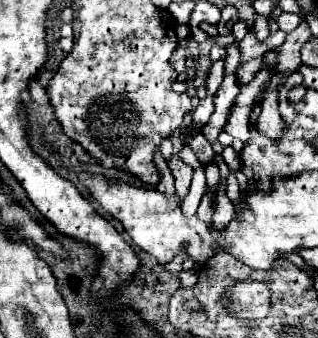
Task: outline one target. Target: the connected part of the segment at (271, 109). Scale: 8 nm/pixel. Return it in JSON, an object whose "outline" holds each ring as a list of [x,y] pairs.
{"outline":[[[278,83],[262,101],[262,111],[258,115],[258,121],[254,123],[254,127],[260,133],[266,133],[268,137],[274,137],[274,141],[278,141],[278,137],[282,137],[282,131],[286,129],[286,123],[282,121],[280,113],[278,113],[278,91],[284,83]]]}

